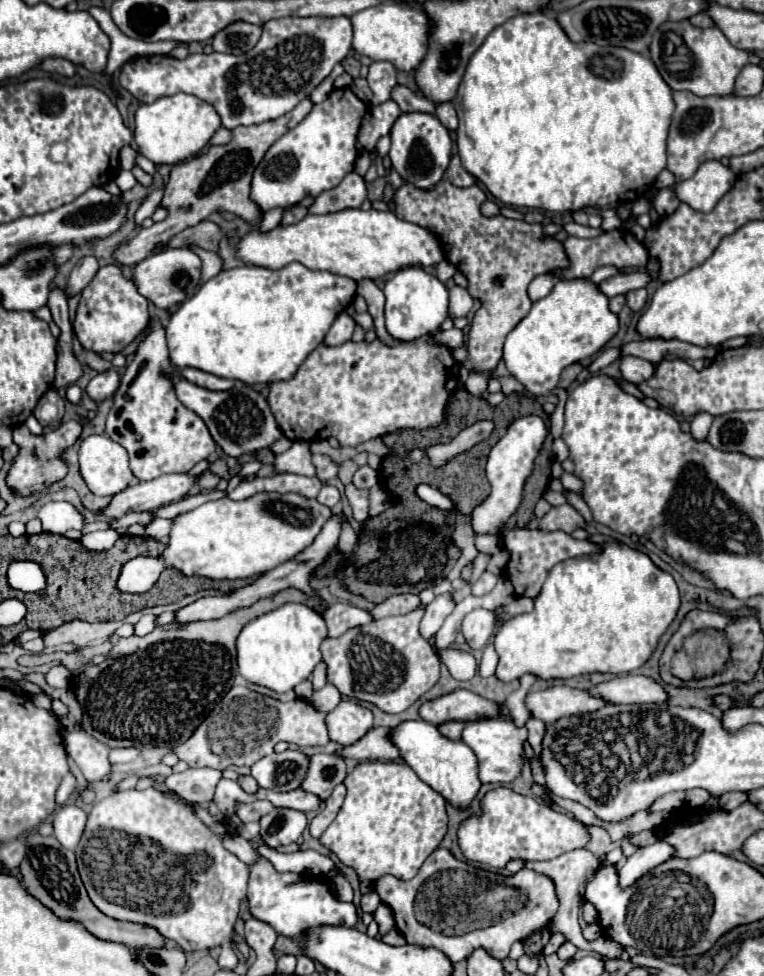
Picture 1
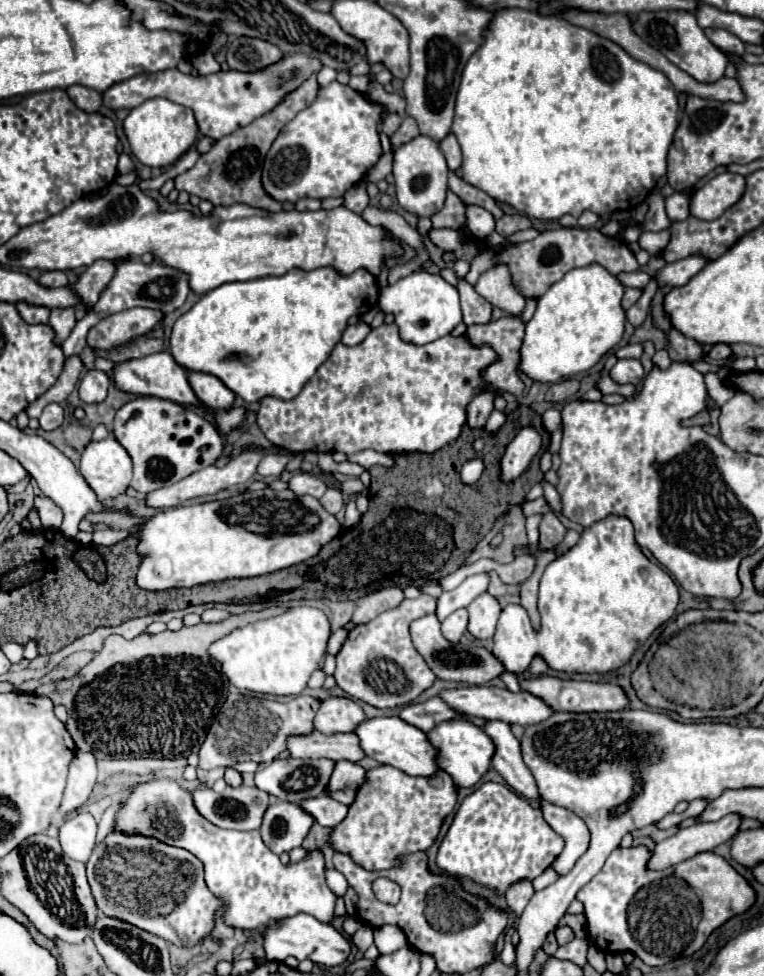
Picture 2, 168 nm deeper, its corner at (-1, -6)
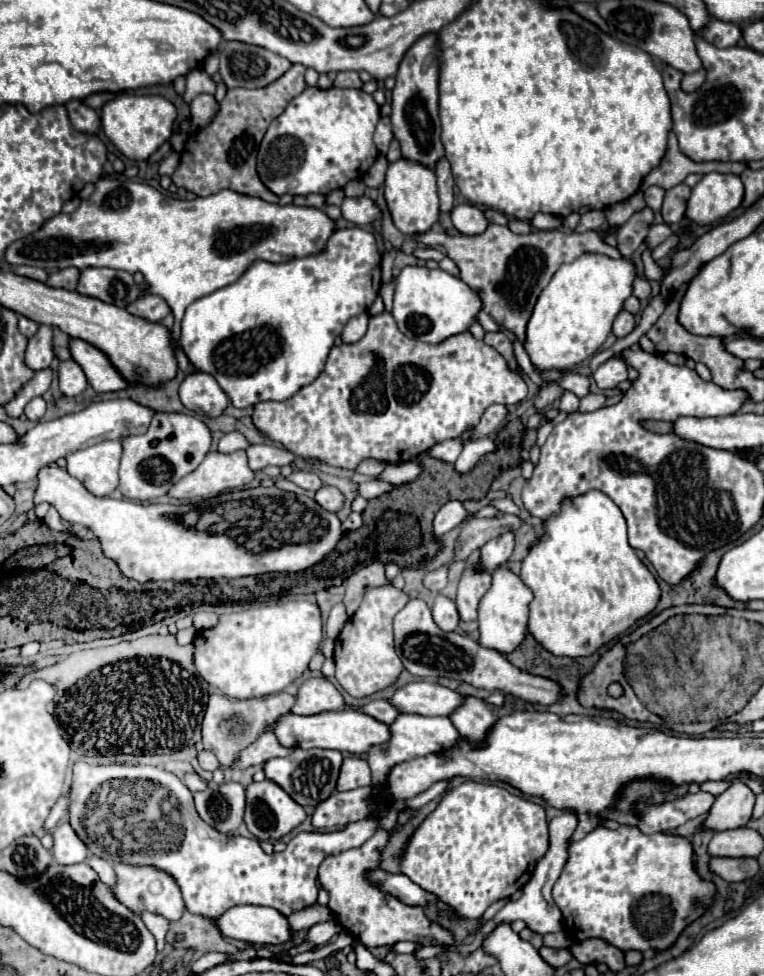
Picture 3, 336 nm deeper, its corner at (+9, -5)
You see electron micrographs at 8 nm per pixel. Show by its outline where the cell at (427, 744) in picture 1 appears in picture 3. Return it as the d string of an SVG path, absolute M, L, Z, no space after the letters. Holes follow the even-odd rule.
M343 710L343 712L321 712L315 716L295 716L287 714L273 728L279 742L283 746L297 744L299 748L333 748L339 752L349 752L357 756L365 756L369 748L385 748L389 744L389 726L373 720L373 716L365 716L365 712Z

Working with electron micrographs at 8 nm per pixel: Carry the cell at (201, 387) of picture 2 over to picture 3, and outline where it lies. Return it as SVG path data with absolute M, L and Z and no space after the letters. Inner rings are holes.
M193 372L185 376L179 386L179 396L185 408L199 416L221 416L229 404L227 394L207 372Z

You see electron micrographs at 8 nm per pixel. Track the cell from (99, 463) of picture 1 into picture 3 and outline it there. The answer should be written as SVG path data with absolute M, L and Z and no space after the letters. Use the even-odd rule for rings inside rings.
M105 440L101 444L89 446L81 452L73 452L67 456L67 472L77 478L91 494L95 496L109 496L119 486L119 460L121 460L121 442L119 440Z

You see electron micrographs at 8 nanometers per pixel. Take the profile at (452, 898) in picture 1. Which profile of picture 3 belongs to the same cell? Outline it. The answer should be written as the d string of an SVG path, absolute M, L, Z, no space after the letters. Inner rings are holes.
M379 828L373 838L369 838L359 848L345 850L337 856L327 856L319 866L319 882L329 890L329 908L333 910L339 924L353 934L367 948L391 946L397 940L411 940L421 946L455 946L455 934L441 924L427 918L421 906L409 906L387 892L381 892L377 884L369 880L373 868L381 868L381 852L389 840L389 832Z

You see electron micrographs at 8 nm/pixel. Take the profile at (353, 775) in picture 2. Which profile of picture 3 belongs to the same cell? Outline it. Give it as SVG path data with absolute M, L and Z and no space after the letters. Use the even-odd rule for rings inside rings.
M347 756L341 764L337 790L355 790L369 784L371 784L371 772L367 760L361 756Z

